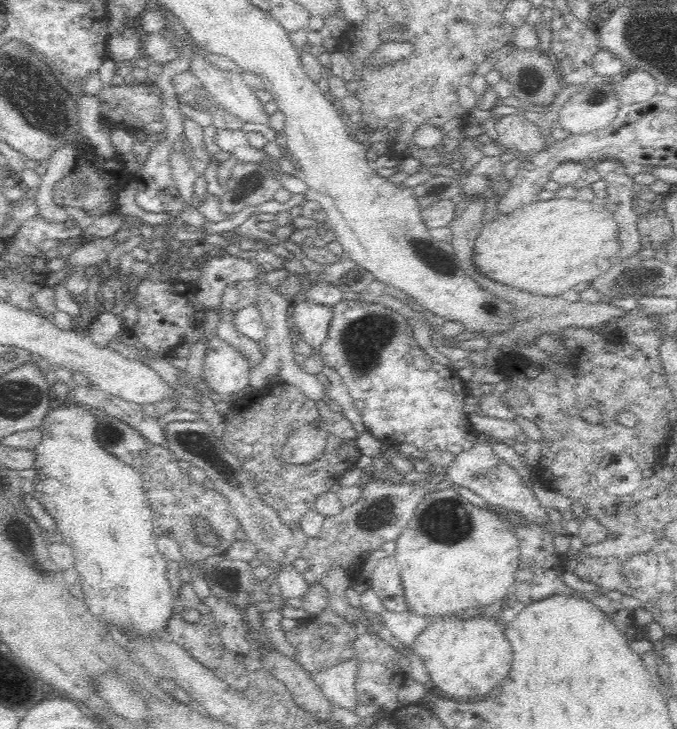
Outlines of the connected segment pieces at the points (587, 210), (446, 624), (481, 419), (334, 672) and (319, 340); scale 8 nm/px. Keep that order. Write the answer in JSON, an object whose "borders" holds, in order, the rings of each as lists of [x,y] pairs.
{"borders":[[[[555,196],[549,200],[536,199],[510,214],[485,222],[474,245],[474,267],[478,273],[506,287],[512,286],[546,297],[559,297],[576,285],[588,284],[606,273],[620,256],[618,223],[602,200],[596,198],[591,202],[580,202],[574,198]]],[[[500,614],[494,618],[436,617],[411,644],[428,671],[433,691],[442,697],[459,701],[482,699],[498,689],[498,682],[508,676],[512,662],[512,646],[504,636],[505,624]]],[[[478,412],[468,414],[468,418],[476,433],[485,434],[494,442],[512,443],[524,432],[514,420],[500,420]]],[[[352,656],[350,660],[322,670],[322,672],[314,672],[314,674],[310,674],[310,677],[314,679],[332,705],[336,704],[336,706],[352,712],[359,703],[355,689],[358,665],[359,660]]],[[[316,302],[290,305],[293,329],[300,332],[303,342],[318,350],[327,340],[332,313],[332,307],[321,306]]]]}

